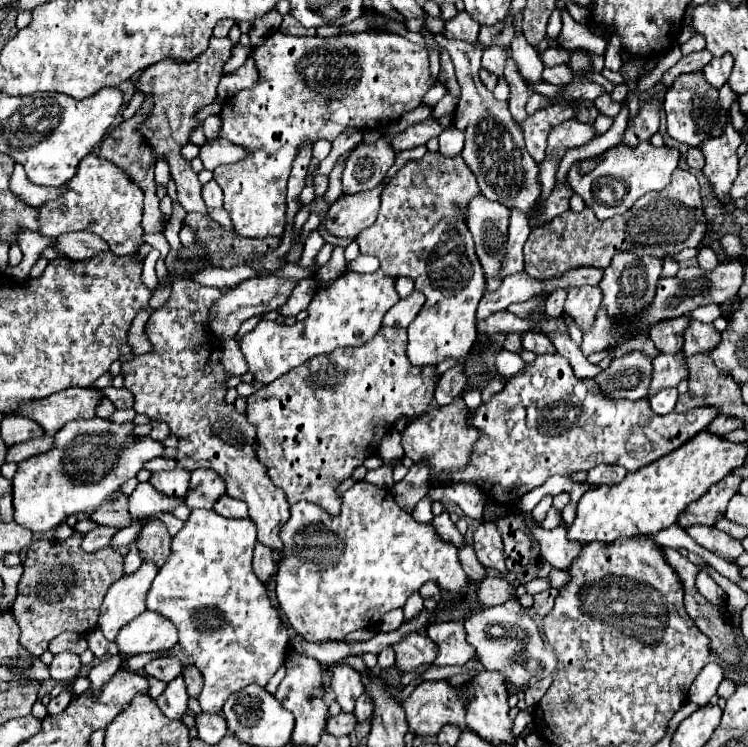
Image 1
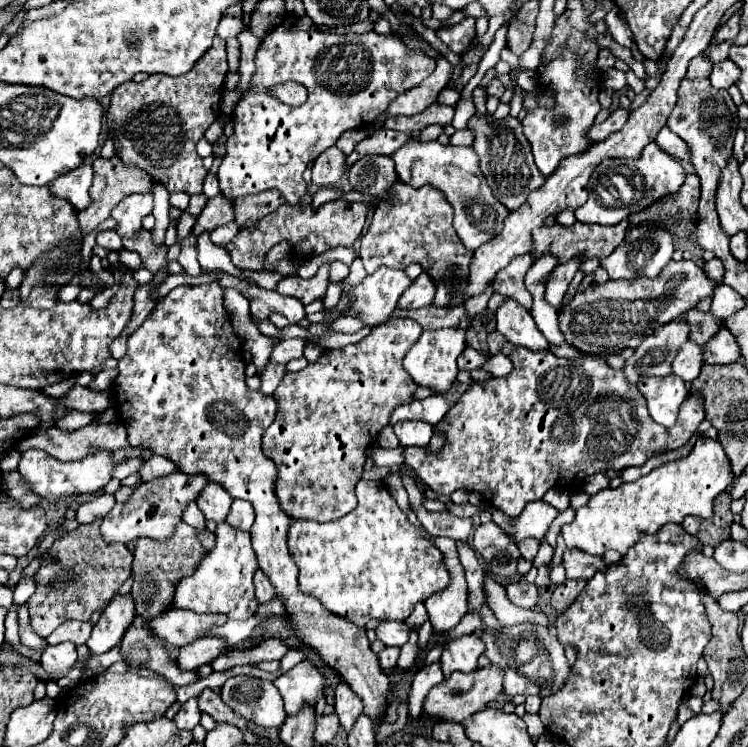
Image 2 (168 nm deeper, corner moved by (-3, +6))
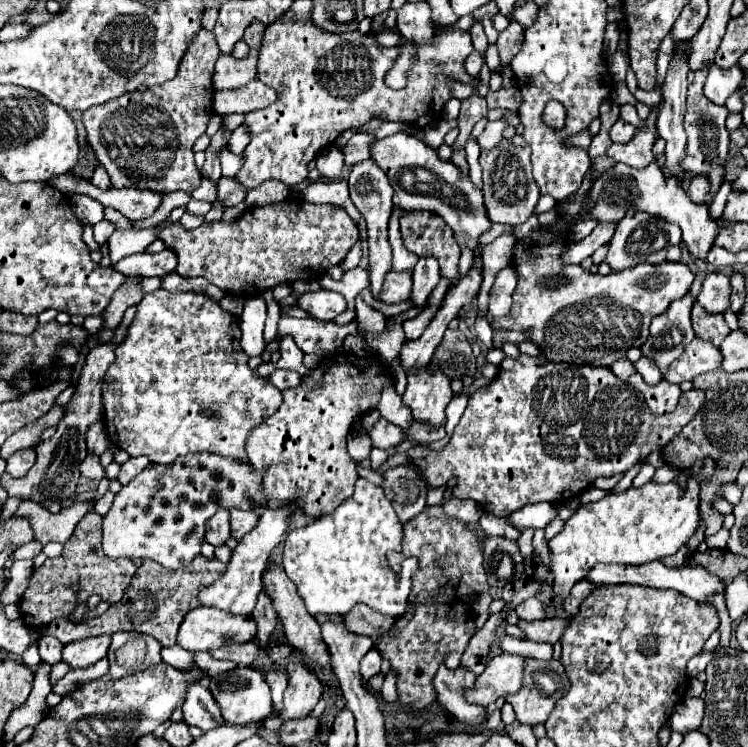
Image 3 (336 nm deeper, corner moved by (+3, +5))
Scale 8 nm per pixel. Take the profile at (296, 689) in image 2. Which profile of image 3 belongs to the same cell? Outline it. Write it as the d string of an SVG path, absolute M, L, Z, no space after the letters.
M269 670L265 672L265 682L271 688L271 698L273 698L273 706L281 706L283 700L283 692L287 688L287 674L283 670Z

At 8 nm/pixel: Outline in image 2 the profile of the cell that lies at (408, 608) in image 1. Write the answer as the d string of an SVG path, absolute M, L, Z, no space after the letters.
M415 627L411 631L409 643L401 649L401 655L399 655L399 661L397 661L397 667L399 669L409 669L415 663L415 659L417 659L417 653L419 653L419 637L417 637L417 631L419 631L419 627Z

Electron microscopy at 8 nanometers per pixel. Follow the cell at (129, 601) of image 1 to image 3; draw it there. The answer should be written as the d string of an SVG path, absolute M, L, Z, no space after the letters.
M111 636L87 638L81 642L73 642L63 648L63 662L69 664L69 668L73 668L73 670L87 668L107 656L109 644L111 644Z

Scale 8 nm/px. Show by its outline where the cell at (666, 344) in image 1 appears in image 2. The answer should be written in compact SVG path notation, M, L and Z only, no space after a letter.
M691 309L691 313L685 313L685 321L689 325L689 341L703 345L711 335L715 335L715 329L723 325L721 319L713 317L711 313L701 313L697 309Z

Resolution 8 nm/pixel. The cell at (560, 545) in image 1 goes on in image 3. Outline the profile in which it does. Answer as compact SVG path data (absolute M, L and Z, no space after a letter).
M649 562L649 564L641 564L641 566L625 566L625 564L601 564L601 566L595 566L591 572L589 572L589 580L595 582L595 584L637 584L637 586L649 586L649 588L671 588L671 590L677 590L693 600L699 600L699 602L711 602L715 608L720 619L720 626L718 628L720 632L720 647L728 647L731 639L731 624L732 620L729 617L726 604L725 604L725 584L709 574L707 570L703 570L701 566L695 566L695 568L669 568L661 562Z

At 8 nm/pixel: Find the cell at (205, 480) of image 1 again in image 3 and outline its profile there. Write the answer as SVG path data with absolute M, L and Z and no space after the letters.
M217 510L217 514L207 522L207 532L205 540L211 546L223 546L231 536L231 522L229 522L229 512Z

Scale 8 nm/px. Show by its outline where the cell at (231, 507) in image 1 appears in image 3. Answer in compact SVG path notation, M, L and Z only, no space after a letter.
M231 510L231 536L235 540L241 540L253 526L257 526L259 516L255 512L245 512L245 510Z

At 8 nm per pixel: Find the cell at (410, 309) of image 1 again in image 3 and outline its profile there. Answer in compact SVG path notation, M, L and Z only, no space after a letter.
M419 258L419 262L413 268L413 292L411 292L411 300L415 302L415 306L421 306L427 296L431 294L431 290L437 286L441 274L439 274L439 264L435 258Z

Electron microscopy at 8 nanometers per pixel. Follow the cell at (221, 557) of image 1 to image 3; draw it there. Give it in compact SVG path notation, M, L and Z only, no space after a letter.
M295 502L285 504L283 508L277 510L263 510L263 516L259 518L259 524L237 544L237 548L233 550L231 562L227 564L227 572L209 588L203 588L199 598L205 606L217 606L221 610L227 610L231 614L241 614L241 616L251 616L257 596L263 590L263 582L261 582L261 574L267 566L269 556L273 554L273 550L283 542L287 530L289 530L289 520L293 516L295 510Z

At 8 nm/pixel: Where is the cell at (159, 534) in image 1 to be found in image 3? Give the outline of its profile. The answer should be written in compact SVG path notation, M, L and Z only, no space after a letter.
M197 556L187 568L179 570L165 570L163 566L157 566L155 562L143 562L133 576L133 582L125 594L125 600L121 600L117 606L111 606L103 616L73 624L65 618L53 620L49 626L45 626L45 634L55 636L61 640L61 644L69 644L75 640L85 640L93 636L103 636L103 634L115 634L115 632L141 632L153 636L161 646L173 646L177 630L185 618L185 614L193 608L199 608L201 602L197 598L199 588L211 586L221 574L225 572L225 564L219 562L217 558L207 560L203 556Z

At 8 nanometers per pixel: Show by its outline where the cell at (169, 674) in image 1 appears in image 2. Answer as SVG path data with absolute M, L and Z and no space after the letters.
M197 639L179 649L179 655L175 659L177 669L191 671L203 663L211 663L221 653L223 647L227 647L227 643L219 639Z

